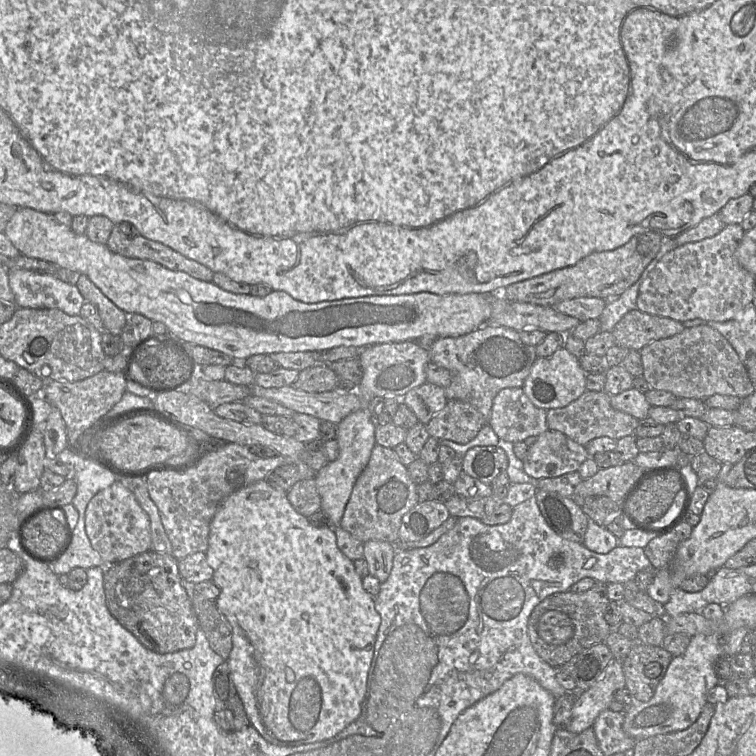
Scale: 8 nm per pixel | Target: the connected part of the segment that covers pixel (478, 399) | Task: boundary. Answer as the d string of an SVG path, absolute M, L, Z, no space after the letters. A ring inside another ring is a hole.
M491 324L462 336L437 338L428 351L432 363L452 373L452 382L445 388L447 399L473 405L483 415L486 424L491 416L495 396L505 388L523 387L538 357L535 346L523 343L518 331Z

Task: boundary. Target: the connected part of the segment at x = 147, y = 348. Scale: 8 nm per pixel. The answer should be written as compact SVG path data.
M158 339L143 343L129 366L128 378L148 388L172 386L189 378L191 361L182 352Z

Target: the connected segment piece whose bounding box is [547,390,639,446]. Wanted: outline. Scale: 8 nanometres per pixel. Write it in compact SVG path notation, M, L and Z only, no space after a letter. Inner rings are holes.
M586 390L579 398L567 406L547 410L548 429L562 432L583 446L599 437L619 440L622 437L634 435L638 422L639 420L632 415L613 408L610 403L610 395L604 391Z

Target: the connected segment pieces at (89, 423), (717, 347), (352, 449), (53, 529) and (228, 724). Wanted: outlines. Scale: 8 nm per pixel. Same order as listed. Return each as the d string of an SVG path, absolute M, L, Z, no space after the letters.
M107 370L77 382L52 380L45 383L41 395L60 411L66 427L68 446L72 447L72 452L82 433L96 425L121 400L127 391L126 383L121 372Z
M708 325L685 328L672 337L653 341L639 350L643 378L652 389L673 393L677 398L705 400L715 394L744 399L754 391L745 364L717 330Z
M362 408L345 417L338 424L337 441L340 447L338 458L329 462L319 470L314 477L321 498L321 510L327 514L334 528L340 527L353 486L366 467L372 450L376 445L375 428L376 423L373 421L370 412L366 408Z
M51 511L37 514L22 528L23 545L40 559L53 559L62 549L66 528L51 515Z
M227 660L213 672L213 696L215 698L214 721L224 731L233 732L250 725L231 679Z

